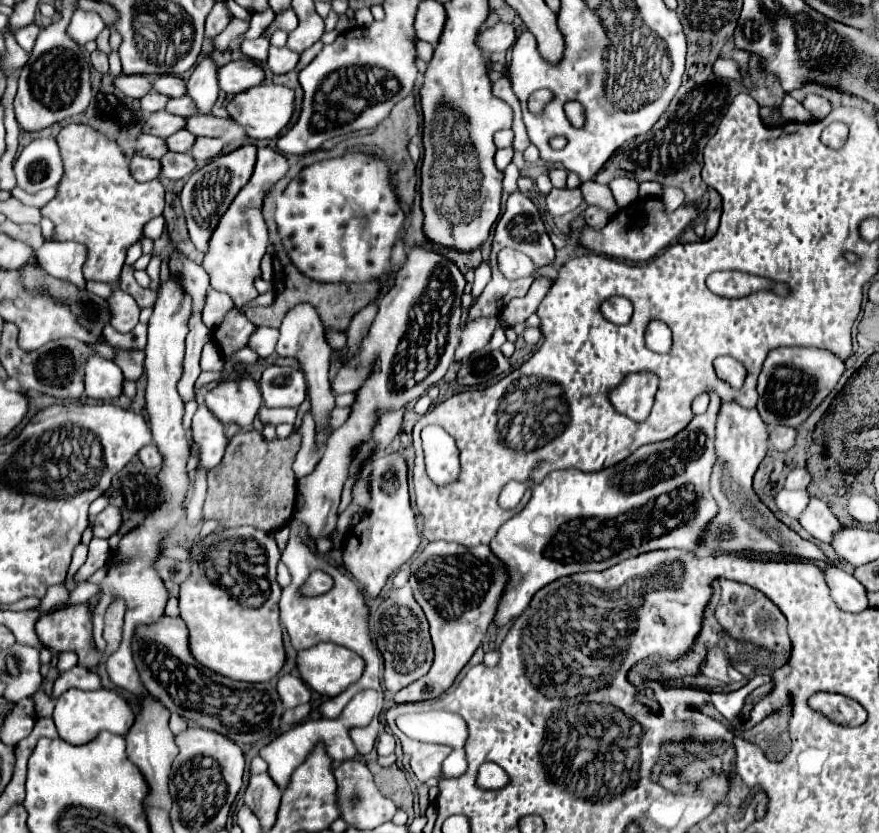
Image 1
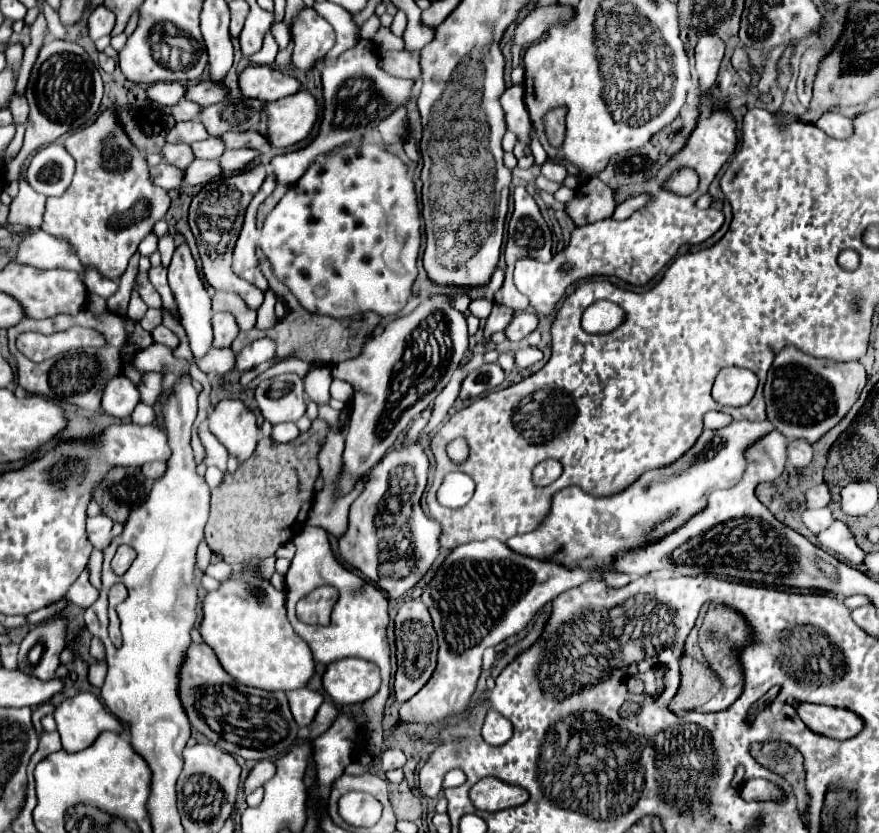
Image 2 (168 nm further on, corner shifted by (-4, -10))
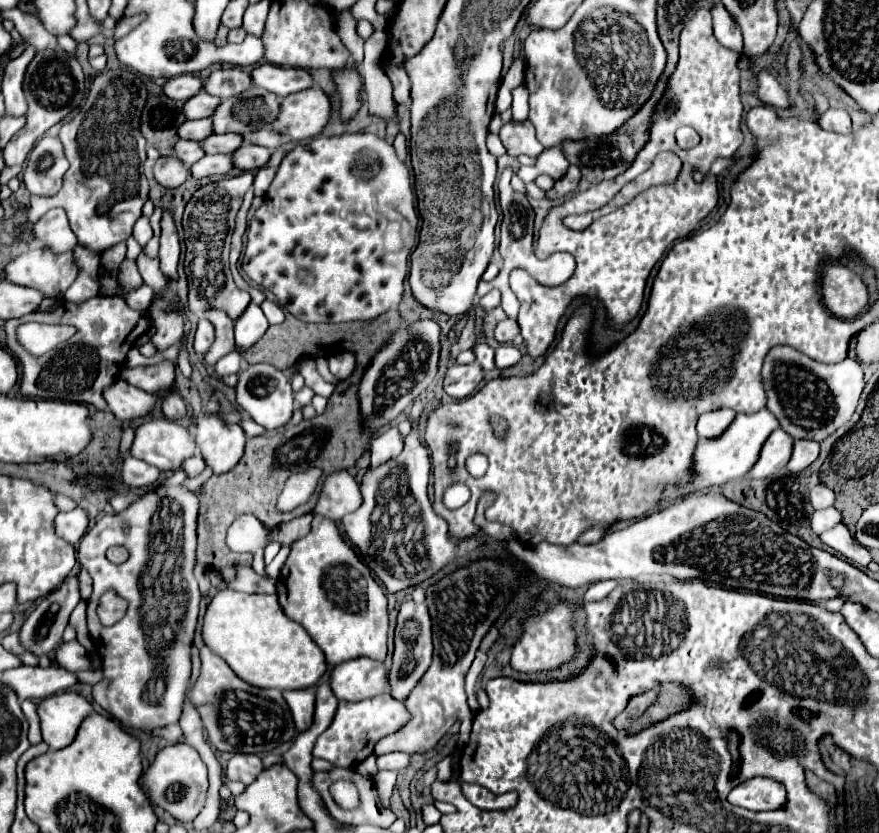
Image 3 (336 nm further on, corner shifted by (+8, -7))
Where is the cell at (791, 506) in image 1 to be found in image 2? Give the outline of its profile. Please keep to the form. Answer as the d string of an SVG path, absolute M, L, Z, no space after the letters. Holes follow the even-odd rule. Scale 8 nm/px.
M807 509L803 513L803 523L809 527L809 531L813 533L821 533L825 531L831 523L833 523L833 513L829 509Z

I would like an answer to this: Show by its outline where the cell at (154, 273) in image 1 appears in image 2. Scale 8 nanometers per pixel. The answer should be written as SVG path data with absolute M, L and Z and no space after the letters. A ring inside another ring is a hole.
M165 233L165 235L159 239L159 253L161 253L163 265L169 265L173 251L175 251L175 241L173 241L173 237L171 237L169 233Z

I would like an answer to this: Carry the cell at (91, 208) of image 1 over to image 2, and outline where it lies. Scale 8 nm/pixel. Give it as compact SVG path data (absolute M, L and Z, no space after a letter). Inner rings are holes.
M113 107L105 109L91 125L71 133L65 141L65 149L77 161L73 183L61 197L47 199L41 229L47 229L47 233L55 233L57 237L67 237L75 245L75 251L79 253L83 265L97 267L105 277L117 281L125 271L131 255L137 251L141 239L153 229L159 219L165 217L169 209L169 195L165 189L159 189L151 183L145 155L135 145L131 145L131 139L119 123Z

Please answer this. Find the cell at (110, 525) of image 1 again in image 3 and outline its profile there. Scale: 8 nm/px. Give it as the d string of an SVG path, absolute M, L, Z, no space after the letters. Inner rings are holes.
M75 508L71 512L59 512L55 518L57 536L61 536L71 544L77 544L87 532L87 528L89 528L89 516L83 508Z

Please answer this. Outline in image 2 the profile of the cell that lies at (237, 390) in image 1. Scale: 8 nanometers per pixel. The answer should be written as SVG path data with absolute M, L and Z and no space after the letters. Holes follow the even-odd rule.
M237 399L219 401L209 415L209 431L227 447L229 455L245 463L259 441L255 415Z

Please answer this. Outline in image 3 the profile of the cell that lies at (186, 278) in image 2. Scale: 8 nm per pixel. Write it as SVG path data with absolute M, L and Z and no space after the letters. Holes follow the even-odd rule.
M163 212L161 218L161 248L159 248L159 262L161 262L161 272L169 282L177 282L177 264L179 264L179 234L175 228L173 218Z

